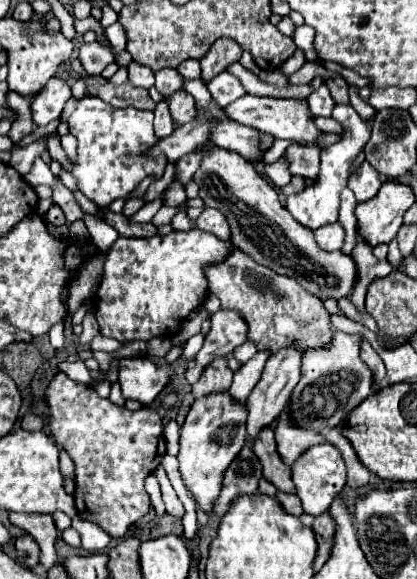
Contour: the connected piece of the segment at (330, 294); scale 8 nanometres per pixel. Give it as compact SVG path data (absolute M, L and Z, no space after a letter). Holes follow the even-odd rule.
M213 148L211 154L205 156L205 160L201 162L199 170L193 174L193 180L199 184L199 196L203 198L203 202L211 208L217 208L227 218L231 226L233 244L241 252L251 256L255 262L283 276L291 276L305 290L319 296L321 300L327 300L327 298L339 300L351 292L355 274L357 274L355 262L351 256L339 250L337 252L321 250L313 238L313 230L295 220L291 222L289 236L277 236L277 230L267 226L267 222L275 220L275 212L263 210L263 208L253 212L253 202L279 202L279 196L275 188L271 188L271 184L243 156L225 148ZM237 186L241 186L239 192L237 192Z

